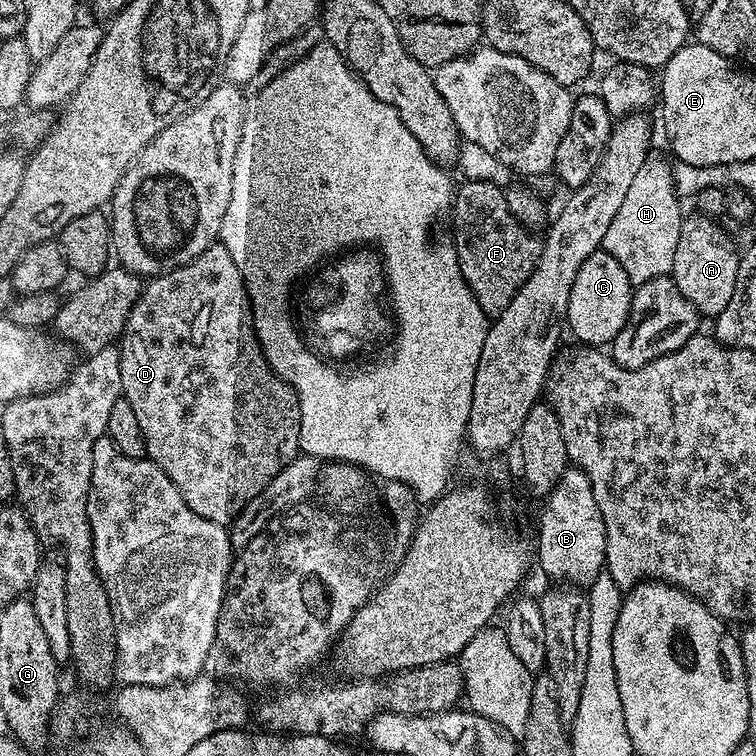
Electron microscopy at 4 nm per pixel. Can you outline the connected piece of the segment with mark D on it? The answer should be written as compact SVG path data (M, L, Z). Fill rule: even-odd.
M222 243L211 244L205 252L198 254L189 264L178 266L160 276L151 277L143 285L138 302L133 306L130 318L124 327L122 347L120 348L122 366L122 399L130 402L130 407L138 417L142 438L146 438L147 459L157 464L161 470L178 486L186 506L210 522L228 526L236 515L243 510L300 452L300 403L298 394L277 372L272 369L252 325L252 303L230 250Z

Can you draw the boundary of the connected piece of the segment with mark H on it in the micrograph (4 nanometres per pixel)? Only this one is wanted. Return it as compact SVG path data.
M656 154L649 155L648 160L642 162L630 190L626 190L626 199L618 209L618 214L614 214L614 222L610 222L610 230L606 230L602 245L626 270L633 285L644 284L650 278L671 273L682 223L680 204L682 200L676 194L672 164Z

